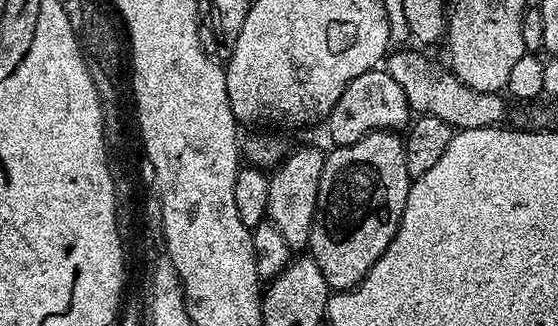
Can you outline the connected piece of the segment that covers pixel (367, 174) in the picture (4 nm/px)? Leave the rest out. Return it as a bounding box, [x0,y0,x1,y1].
[308,133,410,292]

